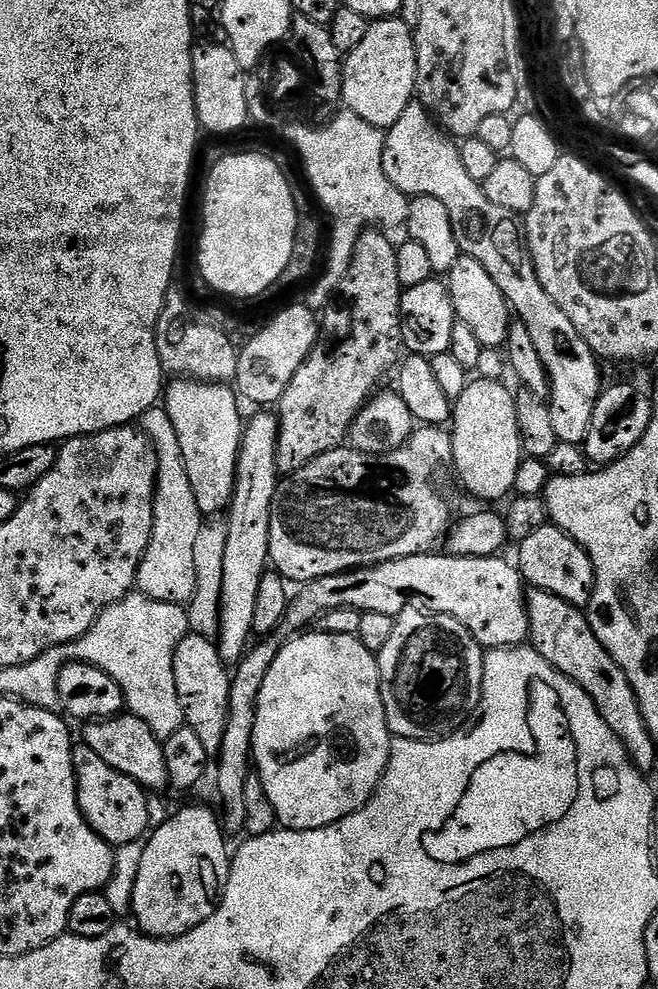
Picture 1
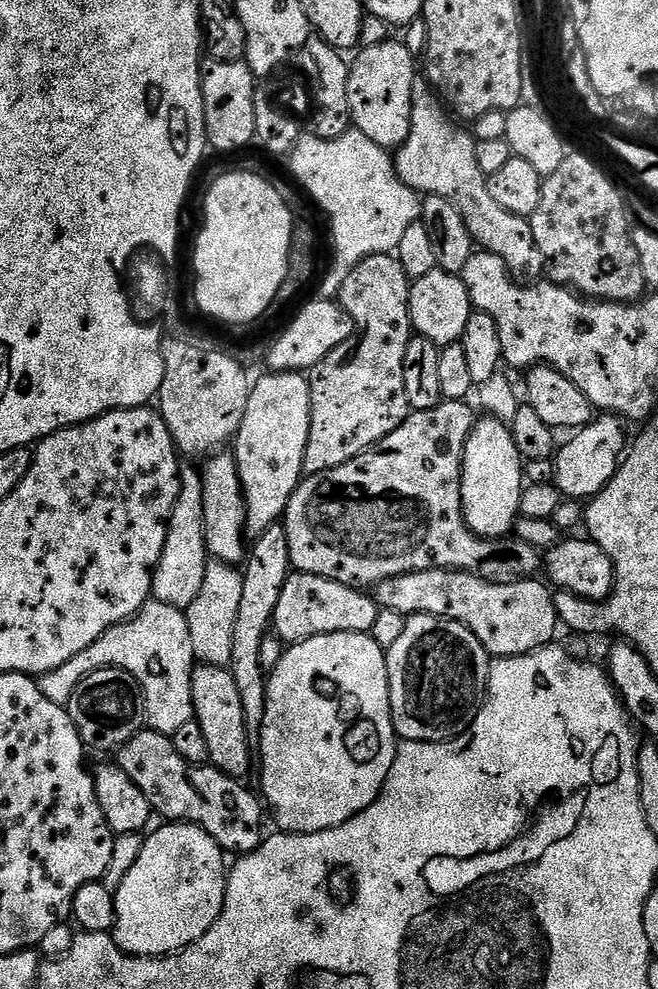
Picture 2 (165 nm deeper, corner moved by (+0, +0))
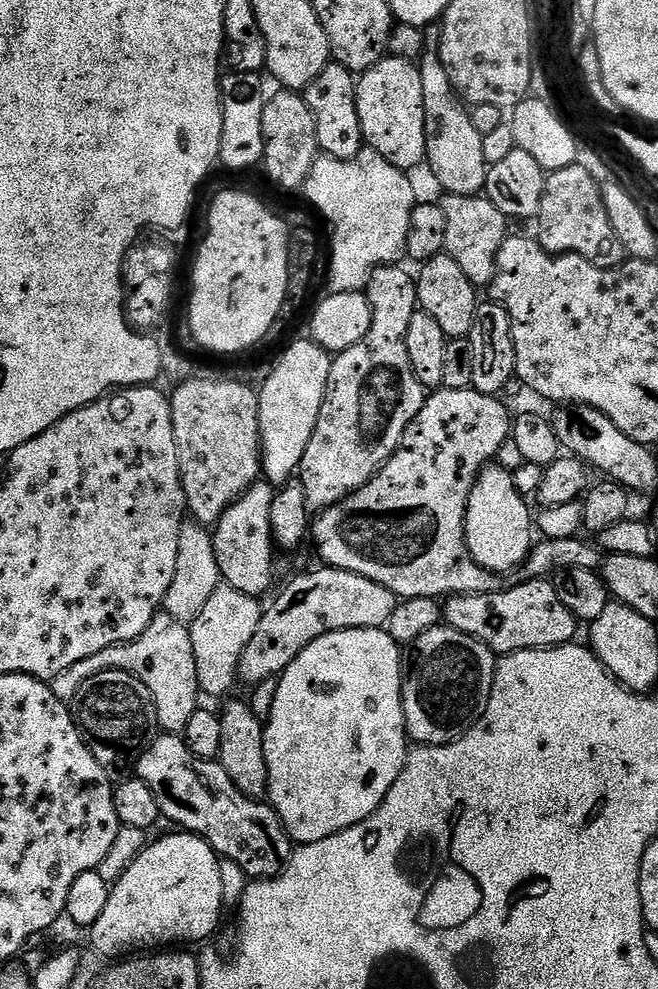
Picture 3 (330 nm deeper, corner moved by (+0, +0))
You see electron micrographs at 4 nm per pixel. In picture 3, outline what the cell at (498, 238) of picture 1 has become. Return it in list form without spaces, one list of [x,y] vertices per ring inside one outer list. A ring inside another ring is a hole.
[[[429,27],[424,32],[424,52],[418,67],[422,78],[422,102],[426,110],[426,168],[445,189],[454,196],[479,196],[484,191],[489,164],[482,154],[484,137],[474,130],[472,113],[456,95],[450,74],[442,66],[440,57],[440,28]]]

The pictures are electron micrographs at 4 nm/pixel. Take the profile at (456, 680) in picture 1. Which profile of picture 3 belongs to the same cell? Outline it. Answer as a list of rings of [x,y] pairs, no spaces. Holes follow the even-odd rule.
[[[437,626],[426,630],[426,634],[422,634],[422,638],[418,638],[418,642],[414,642],[407,649],[406,663],[402,668],[402,706],[404,707],[404,725],[408,728],[409,737],[420,746],[430,744],[453,744],[455,740],[461,740],[461,738],[482,718],[482,714],[490,702],[490,694],[492,693],[494,678],[496,677],[496,661],[497,657],[486,645],[482,642],[478,642],[474,638],[470,638],[466,634],[462,634],[458,630],[447,626]]]

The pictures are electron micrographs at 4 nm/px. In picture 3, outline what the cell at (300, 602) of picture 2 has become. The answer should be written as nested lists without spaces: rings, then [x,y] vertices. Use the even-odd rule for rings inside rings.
[[[320,566],[317,572],[308,572],[292,580],[280,592],[280,597],[264,608],[250,646],[242,654],[239,679],[255,686],[263,680],[279,677],[287,670],[290,662],[318,638],[331,632],[351,628],[384,628],[390,614],[394,614],[398,598],[386,586],[370,582],[358,574],[346,570]]]

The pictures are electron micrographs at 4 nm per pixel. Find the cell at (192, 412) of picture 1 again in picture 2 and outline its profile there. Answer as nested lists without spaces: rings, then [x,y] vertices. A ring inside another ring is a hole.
[[[221,450],[215,456],[207,457],[203,464],[202,518],[206,530],[206,546],[209,557],[227,564],[243,565],[246,560],[248,527],[246,526],[246,502],[235,455],[231,451]]]

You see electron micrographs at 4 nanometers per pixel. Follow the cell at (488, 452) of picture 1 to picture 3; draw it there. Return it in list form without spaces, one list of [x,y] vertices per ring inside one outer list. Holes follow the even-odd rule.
[[[496,467],[485,468],[472,487],[464,519],[464,537],[468,543],[470,554],[478,566],[497,574],[512,574],[527,560],[528,553],[534,547],[534,539],[532,540],[532,532],[534,536],[534,512],[528,509],[529,501],[518,494],[518,490],[514,486],[512,472],[509,469]]]

